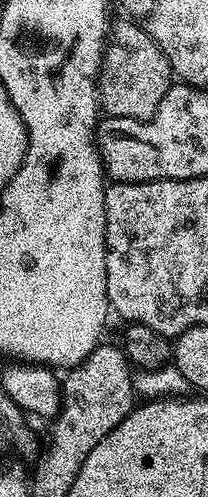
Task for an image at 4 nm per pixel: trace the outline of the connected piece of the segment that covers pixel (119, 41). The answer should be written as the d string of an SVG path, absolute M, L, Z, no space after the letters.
M130 19L122 20L114 22L109 44L103 50L103 68L97 77L97 101L108 117L148 121L157 107L161 107L165 91L173 84L171 64L161 47L149 39L142 25L136 25Z

